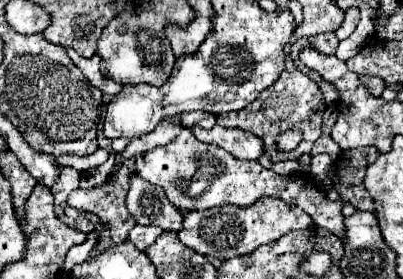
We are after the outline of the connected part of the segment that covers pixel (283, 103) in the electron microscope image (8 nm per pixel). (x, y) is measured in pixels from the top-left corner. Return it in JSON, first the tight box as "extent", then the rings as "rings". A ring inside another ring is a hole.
{"extent":[218,58,326,162],"rings":[[[286,58],[286,70],[282,72],[280,80],[266,88],[260,98],[256,98],[256,102],[252,102],[252,106],[248,106],[248,110],[238,110],[236,114],[220,114],[218,116],[218,124],[220,126],[230,126],[230,128],[240,128],[240,130],[248,130],[254,136],[262,138],[264,142],[264,154],[268,158],[272,158],[272,162],[282,162],[282,160],[298,160],[302,154],[310,152],[314,142],[320,138],[320,128],[322,128],[322,114],[326,110],[324,104],[324,96],[322,90],[318,88],[318,84],[314,80],[310,80],[306,74],[302,74],[292,58]],[[290,128],[298,128],[304,132],[304,140],[300,142],[300,146],[292,152],[278,152],[276,150],[276,138],[290,130]]]}

